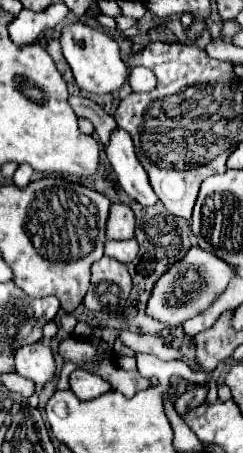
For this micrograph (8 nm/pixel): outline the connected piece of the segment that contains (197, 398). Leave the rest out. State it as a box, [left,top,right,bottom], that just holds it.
[176,384,208,414]

